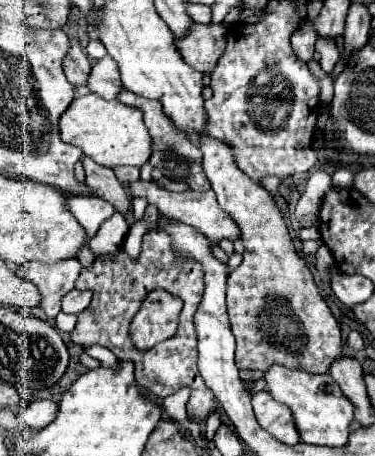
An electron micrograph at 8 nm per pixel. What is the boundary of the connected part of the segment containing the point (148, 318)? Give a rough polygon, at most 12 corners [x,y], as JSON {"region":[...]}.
{"region":[[153,290],[131,322],[139,350],[175,336],[181,300]]}

